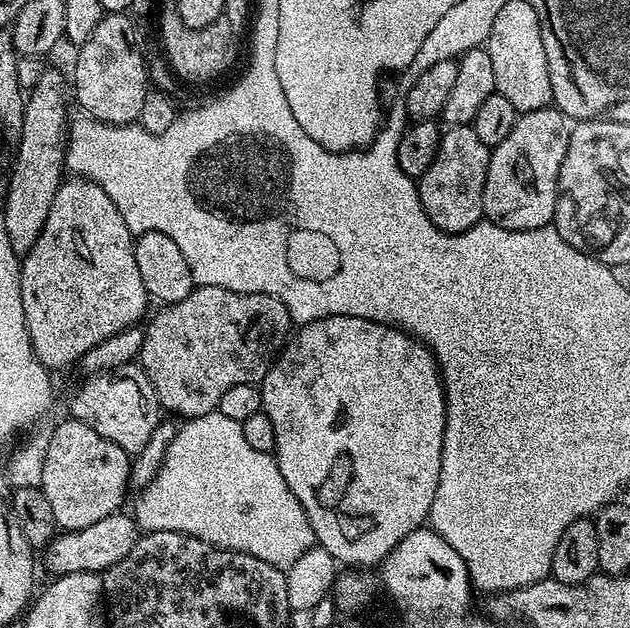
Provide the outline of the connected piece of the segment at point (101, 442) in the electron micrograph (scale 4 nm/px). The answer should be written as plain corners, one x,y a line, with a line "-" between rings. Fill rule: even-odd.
66,420
51,434
43,446
41,489
53,508
53,520
60,531
89,528
105,516
120,513
123,497
129,491
132,459
113,444
105,440
89,424

